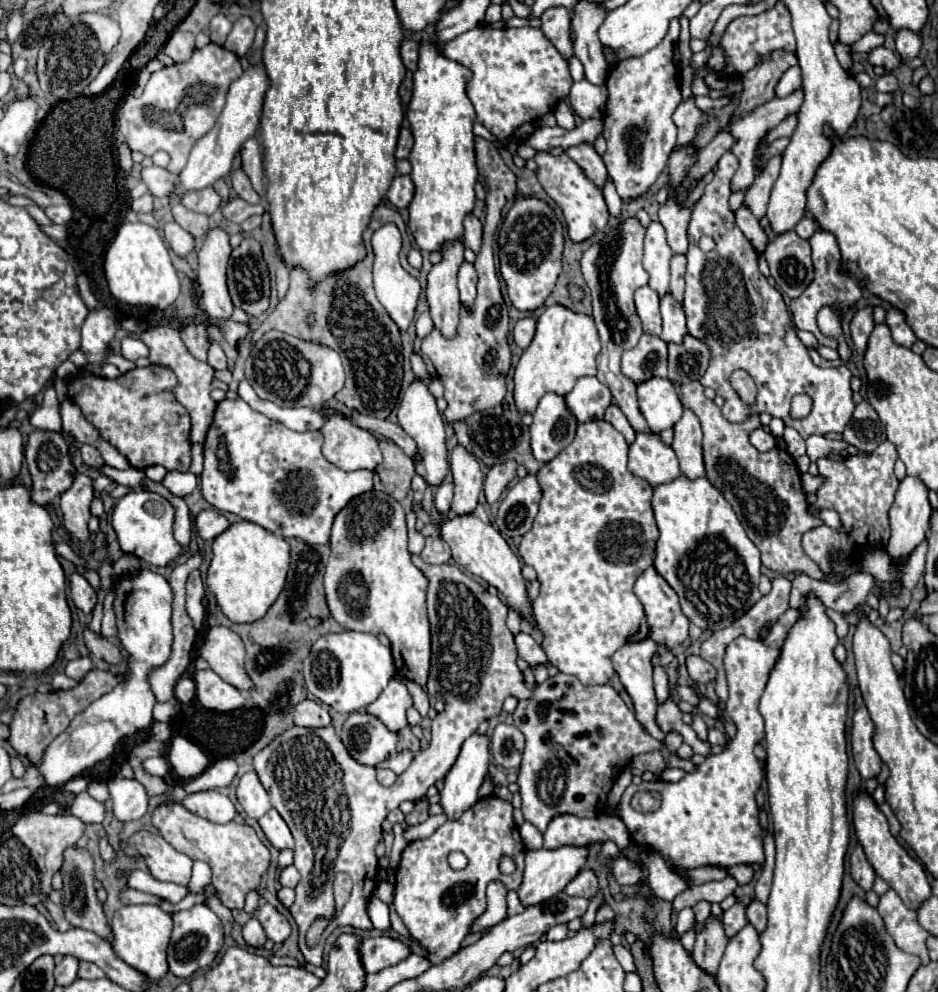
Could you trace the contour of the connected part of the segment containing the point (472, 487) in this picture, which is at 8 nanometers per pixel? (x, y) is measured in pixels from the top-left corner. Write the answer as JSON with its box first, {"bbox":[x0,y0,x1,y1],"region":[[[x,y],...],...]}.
{"bbox":[447,445,483,517],"region":[[[455,445],[449,461],[455,479],[455,497],[451,503],[451,513],[447,517],[453,517],[457,513],[473,513],[483,487],[483,473],[479,469],[479,463],[475,455],[463,445]]]}

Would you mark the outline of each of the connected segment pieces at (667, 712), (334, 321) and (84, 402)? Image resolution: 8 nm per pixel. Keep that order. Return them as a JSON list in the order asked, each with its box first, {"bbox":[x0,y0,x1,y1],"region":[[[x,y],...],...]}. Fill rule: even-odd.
[{"bbox":[657,697,709,757],"region":[[[667,697],[665,703],[661,703],[657,707],[657,725],[663,733],[679,733],[683,737],[683,743],[691,745],[691,749],[703,757],[709,755],[709,743],[703,743],[697,739],[695,731],[691,725],[683,723],[683,711],[679,709],[679,705],[673,701],[673,697]]]},{"bbox":[251,205,420,419],"region":[[[379,205],[373,211],[371,223],[367,225],[363,233],[363,245],[367,249],[367,257],[349,267],[347,271],[337,271],[335,275],[327,275],[327,279],[315,283],[307,271],[301,267],[291,271],[291,285],[281,299],[281,303],[275,307],[275,311],[253,331],[251,339],[257,341],[263,337],[265,331],[277,329],[289,335],[295,335],[299,339],[317,341],[321,345],[327,345],[335,349],[341,359],[343,367],[347,371],[347,383],[345,387],[335,395],[339,403],[343,403],[349,409],[355,409],[363,415],[373,415],[379,419],[387,419],[387,415],[397,405],[399,387],[403,379],[403,349],[401,349],[401,333],[395,327],[395,321],[387,315],[385,307],[375,297],[373,281],[371,281],[371,267],[373,267],[373,253],[371,253],[371,235],[375,229],[379,229],[385,223],[395,223],[399,227],[403,237],[403,246],[399,255],[402,267],[416,279],[420,271],[412,267],[407,260],[411,251],[409,231],[405,221],[401,219],[399,211],[387,205]],[[307,317],[313,317],[313,321],[305,321]]]},{"bbox":[67,365,191,471],"region":[[[149,365],[143,369],[133,369],[117,379],[105,379],[93,373],[77,373],[67,381],[67,397],[83,411],[85,419],[99,431],[101,439],[113,445],[135,469],[145,469],[151,465],[163,465],[167,471],[189,471],[191,465],[191,417],[187,409],[175,399],[173,389],[177,387],[177,377],[171,369],[161,365]]]}]

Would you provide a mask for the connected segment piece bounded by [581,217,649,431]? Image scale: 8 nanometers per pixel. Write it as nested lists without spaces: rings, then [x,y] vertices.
[[[627,217],[619,223],[617,229],[605,231],[601,245],[591,245],[581,257],[581,273],[591,291],[593,319],[599,329],[599,337],[601,337],[601,345],[603,345],[601,353],[597,355],[597,379],[611,389],[615,403],[627,415],[627,419],[635,431],[647,431],[647,423],[637,407],[635,383],[631,383],[631,379],[627,379],[621,373],[619,363],[621,363],[623,351],[631,349],[643,333],[641,321],[637,317],[635,303],[633,303],[635,289],[641,285],[647,285],[647,281],[649,281],[647,271],[641,265],[643,237],[645,237],[645,227],[641,225],[641,221],[637,217]]]

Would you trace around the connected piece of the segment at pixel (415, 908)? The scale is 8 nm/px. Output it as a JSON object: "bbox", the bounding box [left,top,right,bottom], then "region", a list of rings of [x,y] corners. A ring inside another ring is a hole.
{"bbox":[393,795,525,965],"region":[[[493,795],[477,801],[475,811],[467,809],[459,819],[443,823],[431,837],[407,845],[395,873],[393,907],[411,937],[429,951],[433,965],[443,963],[443,959],[459,951],[473,919],[485,911],[485,887],[489,881],[499,879],[507,889],[519,889],[525,867],[523,855],[525,847],[513,821],[513,805]],[[451,851],[461,851],[469,859],[463,871],[453,871],[449,867],[447,855]],[[505,855],[511,857],[517,867],[511,875],[499,871],[499,861]]]}

